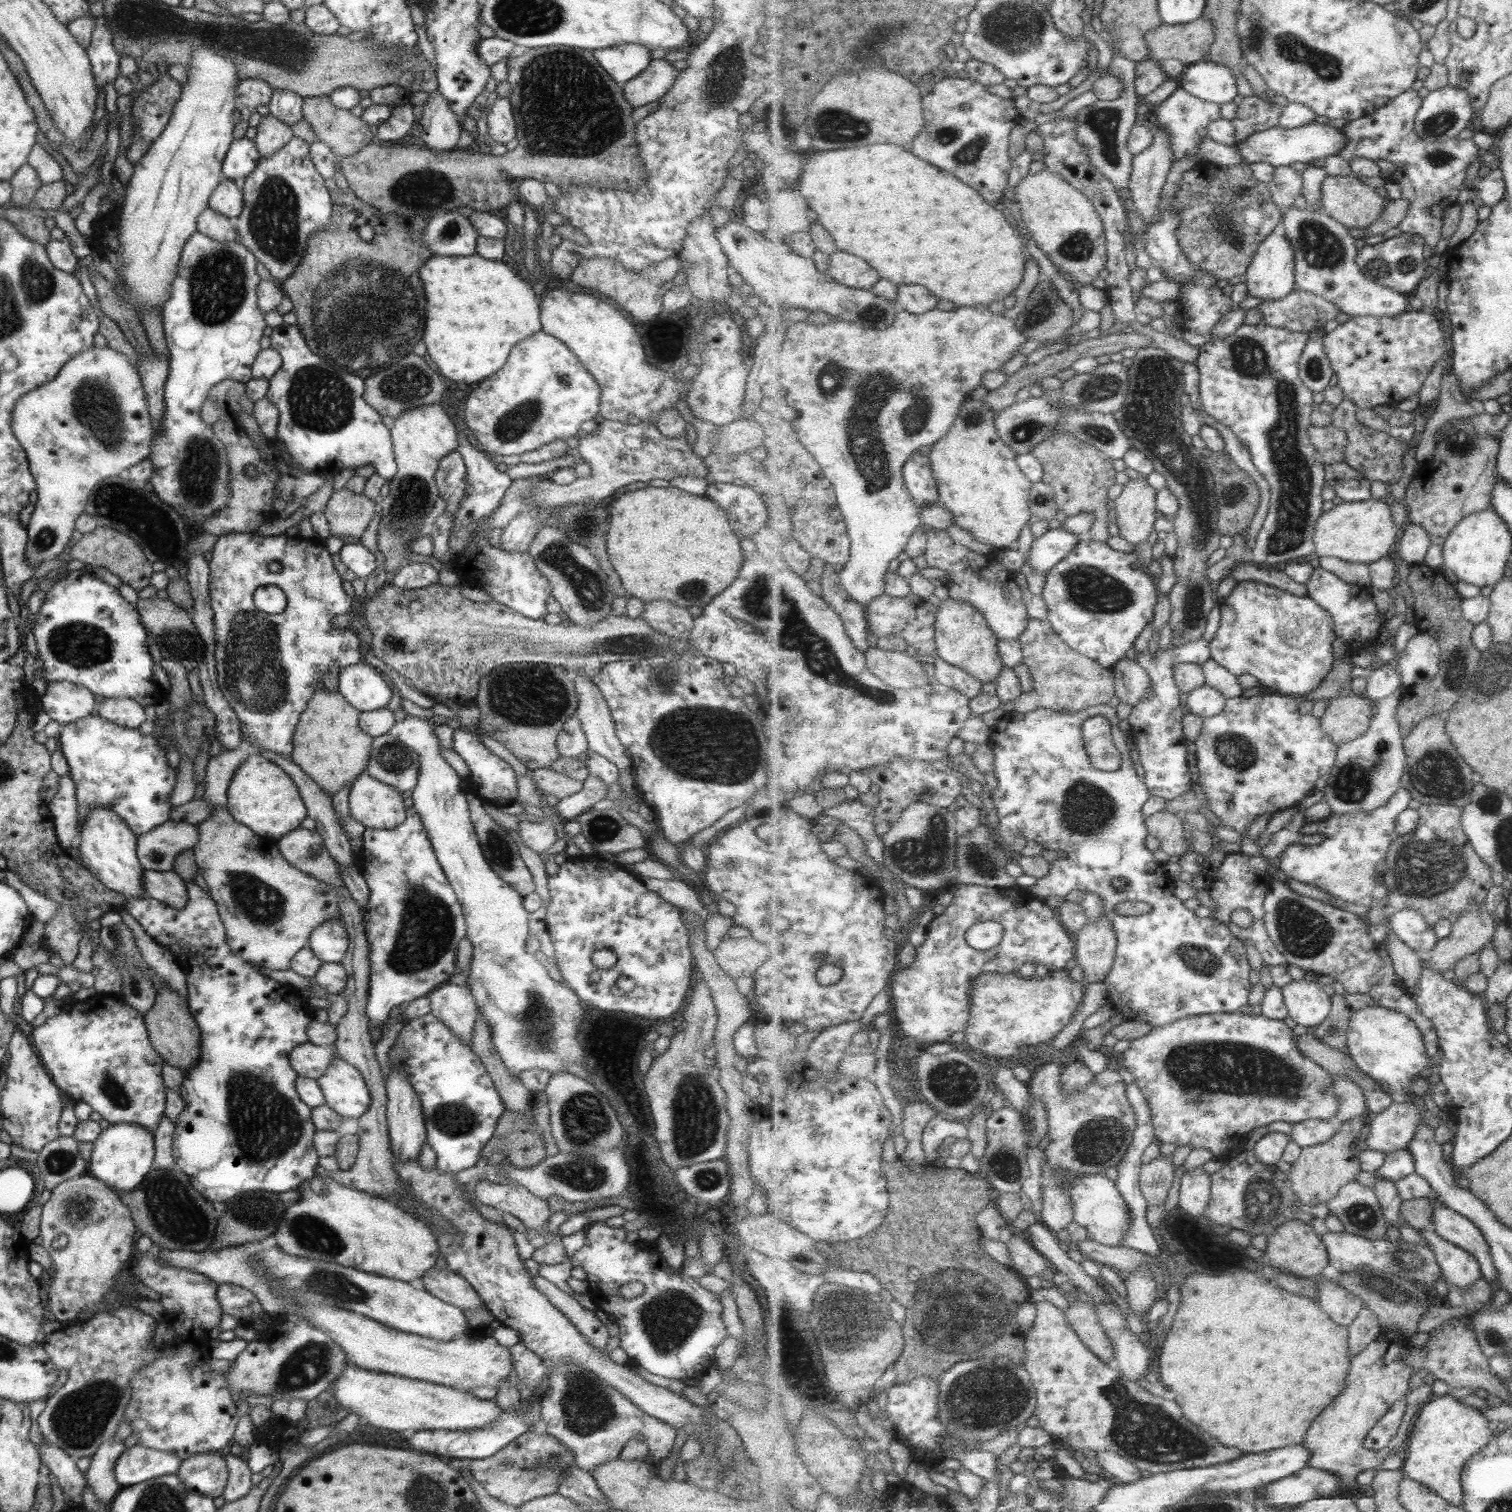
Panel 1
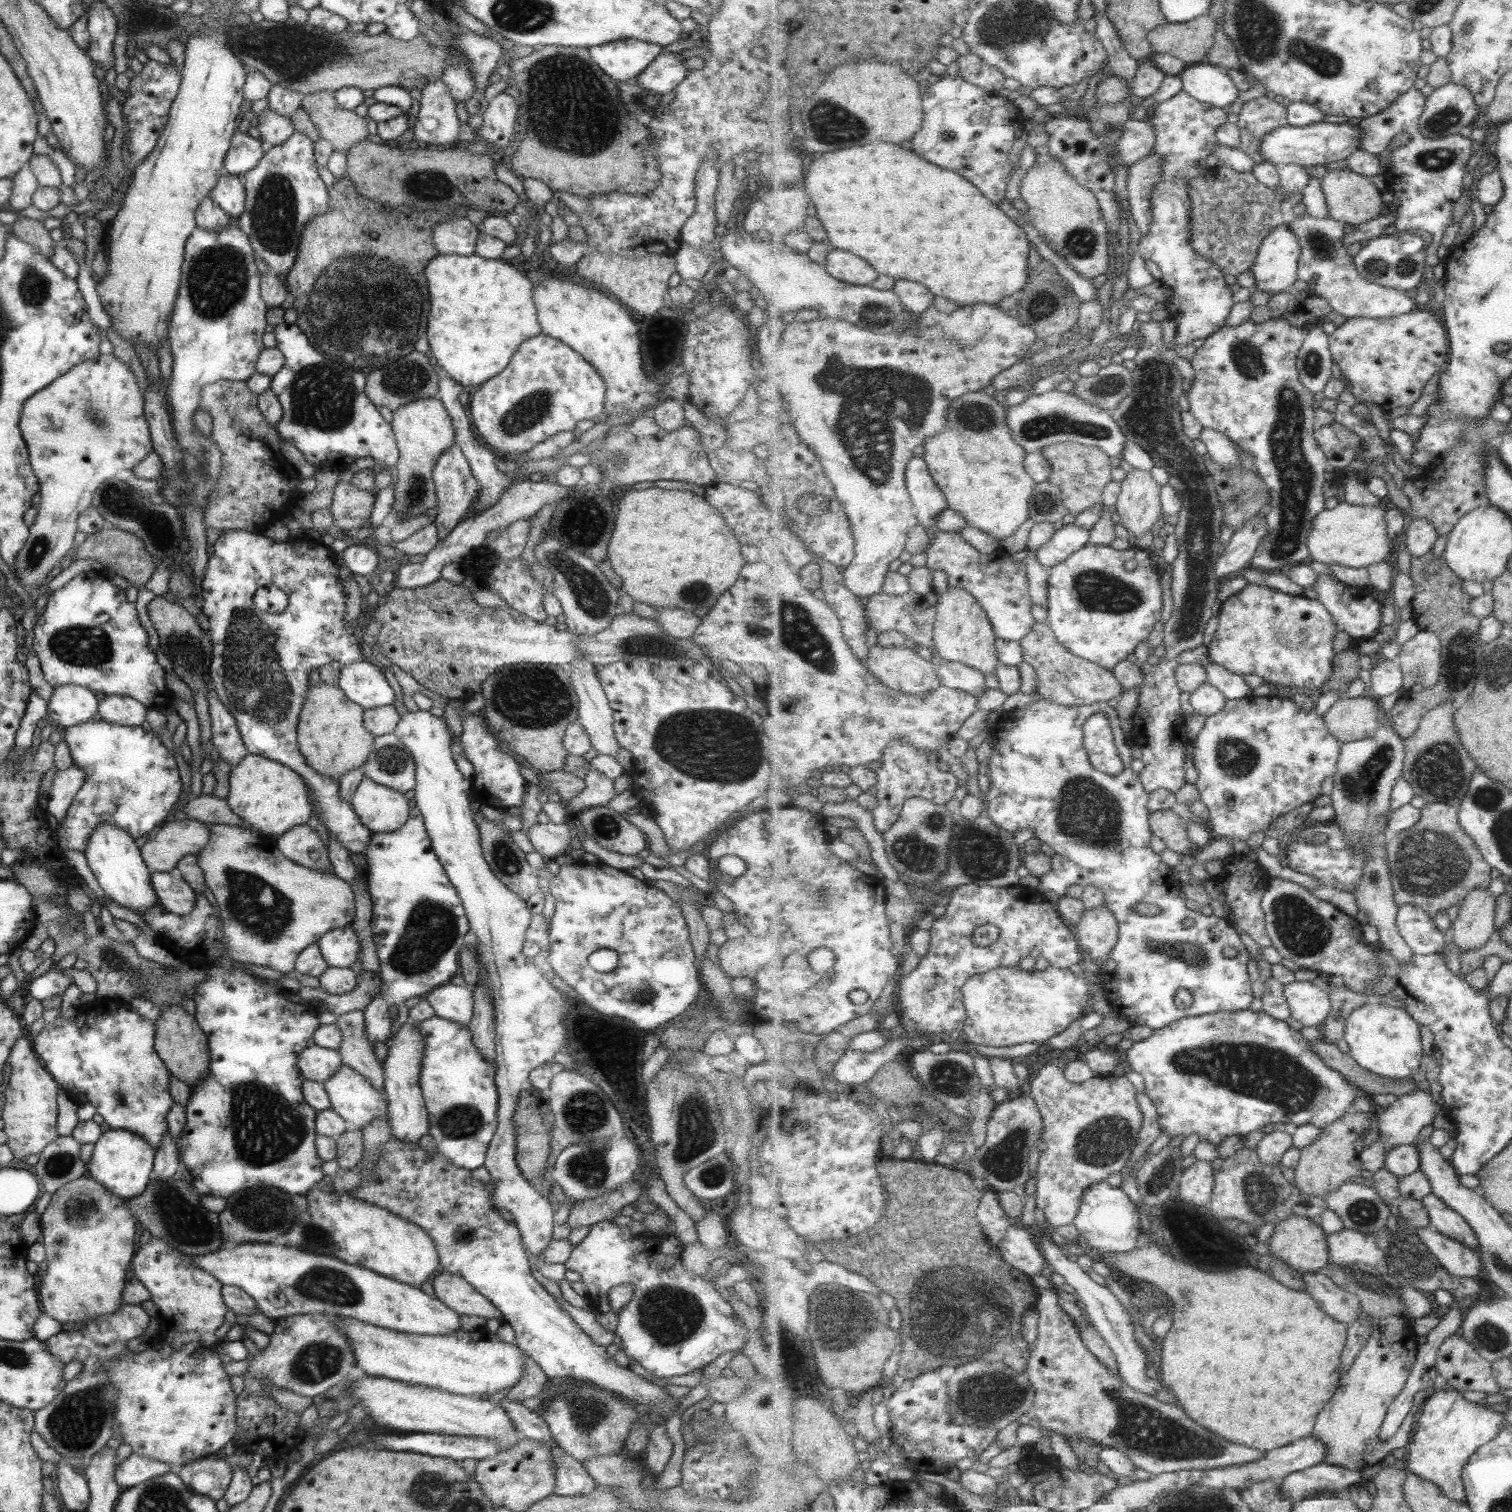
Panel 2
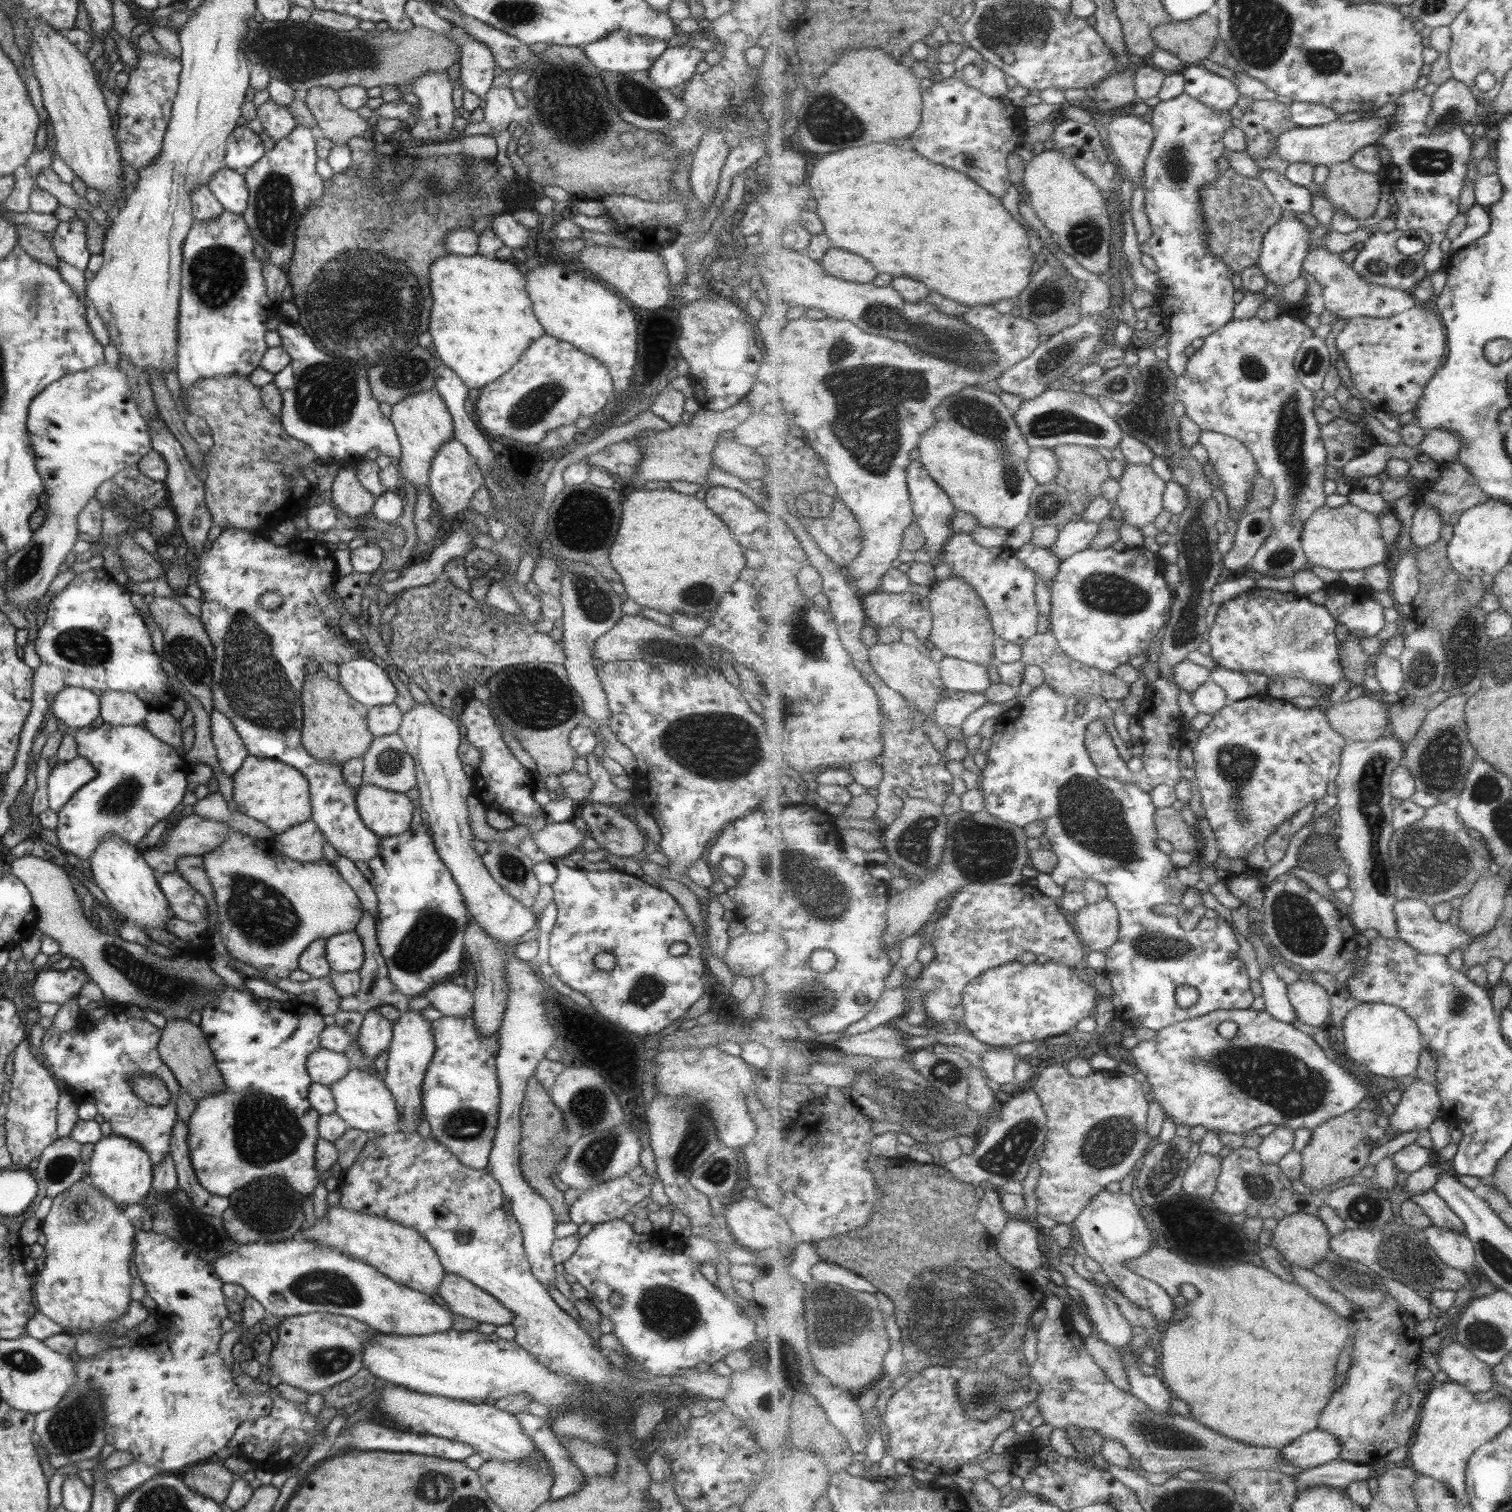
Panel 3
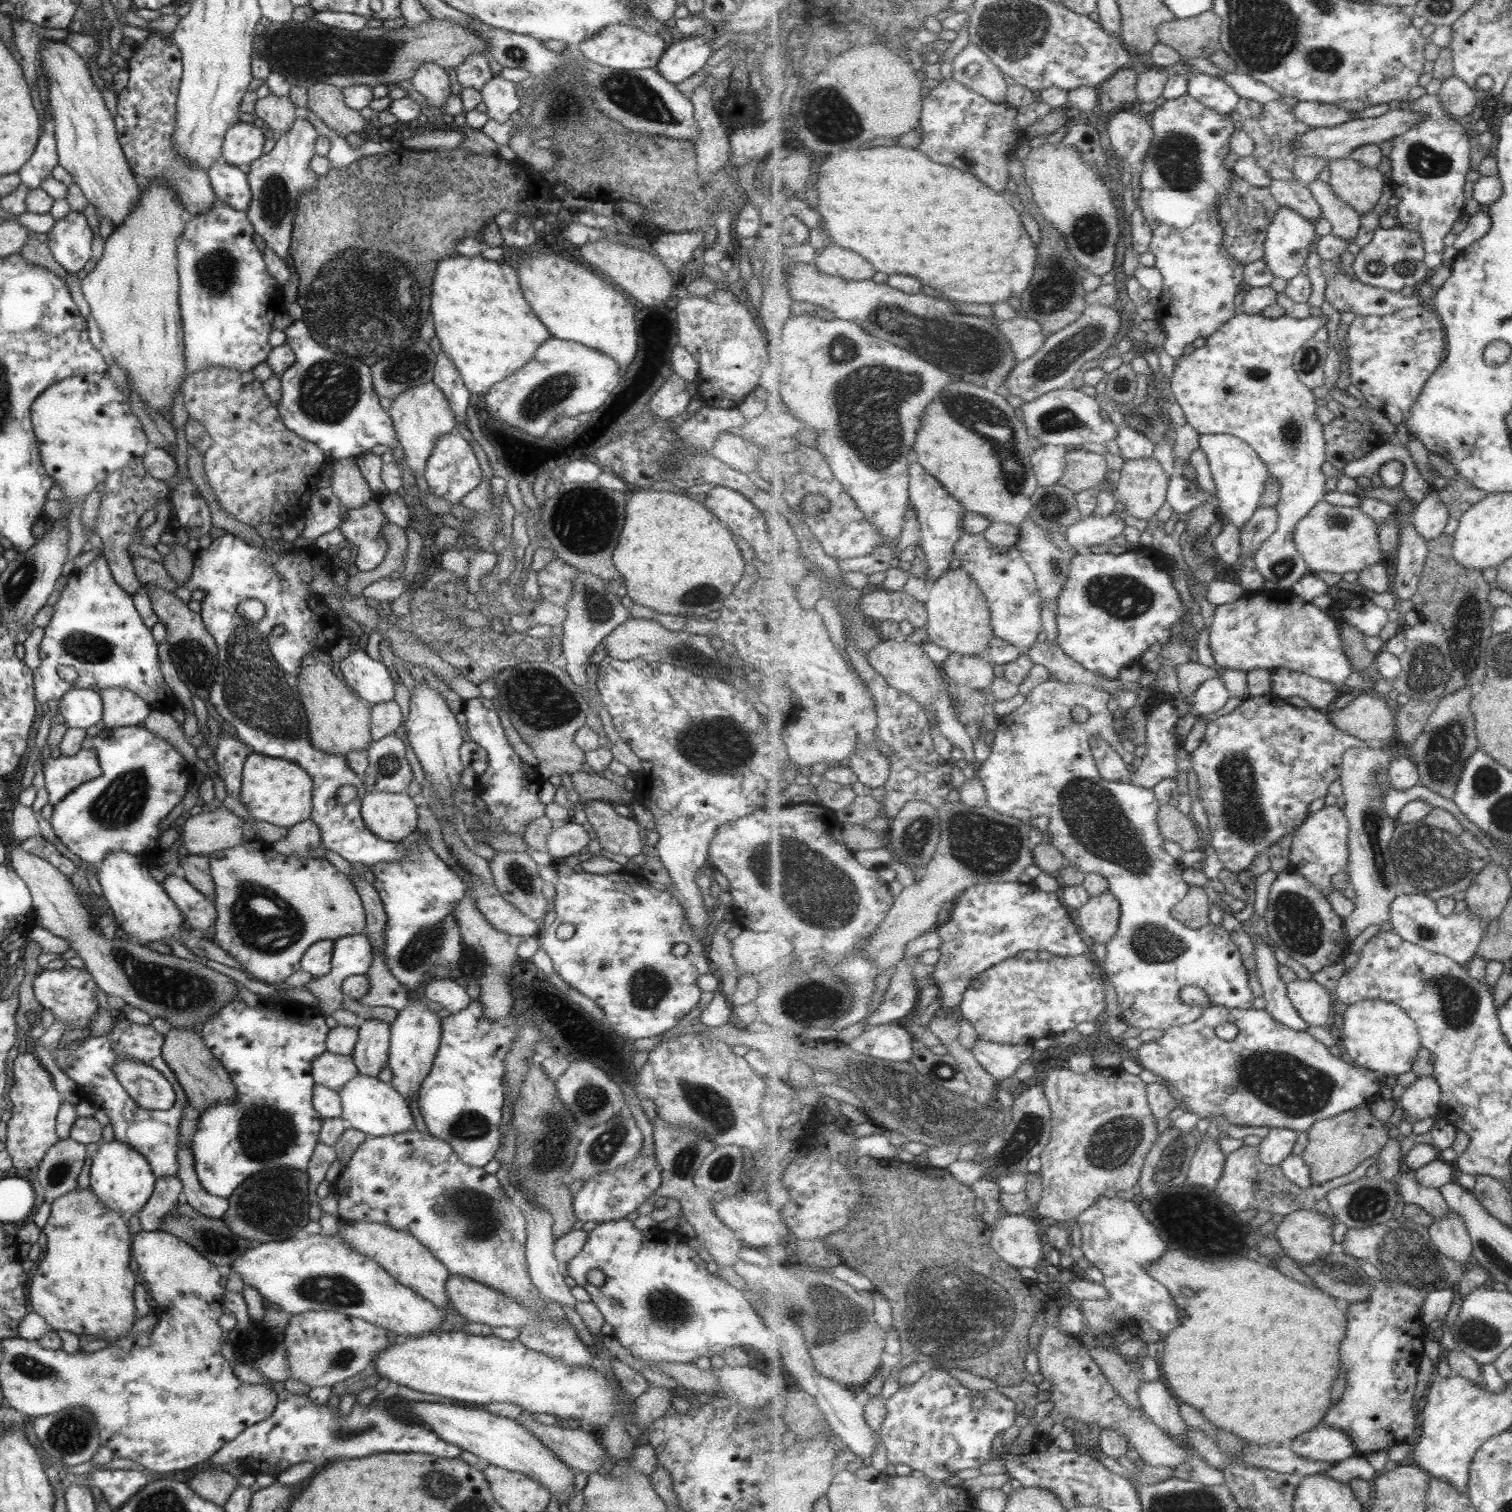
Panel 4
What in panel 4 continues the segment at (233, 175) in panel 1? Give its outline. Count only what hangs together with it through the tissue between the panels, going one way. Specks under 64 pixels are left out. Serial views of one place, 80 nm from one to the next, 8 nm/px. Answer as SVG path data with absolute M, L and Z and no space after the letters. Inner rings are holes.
M249 118L237 121L226 133L222 142L220 160L247 173L249 165L262 155L265 138L262 129L255 127Z

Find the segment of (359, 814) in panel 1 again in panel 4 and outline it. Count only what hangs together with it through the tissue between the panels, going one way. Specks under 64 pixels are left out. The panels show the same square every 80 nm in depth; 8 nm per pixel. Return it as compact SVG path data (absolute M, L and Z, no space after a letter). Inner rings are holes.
M371 792L360 800L360 815L364 825L380 839L397 843L416 828L417 801L404 792Z

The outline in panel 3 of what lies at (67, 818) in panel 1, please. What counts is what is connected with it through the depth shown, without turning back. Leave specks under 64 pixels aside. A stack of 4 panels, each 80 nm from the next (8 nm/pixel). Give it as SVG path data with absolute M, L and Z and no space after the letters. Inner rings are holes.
M76 756L68 763L57 763L50 769L47 779L49 810L55 813L61 810L73 793L87 784L95 774L94 768L82 756Z

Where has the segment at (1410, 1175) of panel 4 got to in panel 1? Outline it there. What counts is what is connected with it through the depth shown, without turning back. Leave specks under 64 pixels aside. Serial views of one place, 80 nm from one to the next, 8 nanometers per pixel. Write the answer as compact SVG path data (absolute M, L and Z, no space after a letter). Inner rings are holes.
M1436 1195L1432 1196L1435 1207L1432 1229L1445 1240L1470 1252L1479 1262L1484 1278L1498 1282L1498 1270L1493 1264L1492 1248L1484 1232L1468 1217L1445 1205Z

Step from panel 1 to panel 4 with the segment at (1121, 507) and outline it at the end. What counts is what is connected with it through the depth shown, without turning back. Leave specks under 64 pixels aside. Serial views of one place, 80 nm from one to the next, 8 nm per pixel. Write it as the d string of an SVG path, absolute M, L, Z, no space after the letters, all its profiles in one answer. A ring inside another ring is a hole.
M1151 458L1125 460L1115 484L1118 502L1131 517L1149 521L1161 510L1168 498L1171 477L1165 474L1161 464Z

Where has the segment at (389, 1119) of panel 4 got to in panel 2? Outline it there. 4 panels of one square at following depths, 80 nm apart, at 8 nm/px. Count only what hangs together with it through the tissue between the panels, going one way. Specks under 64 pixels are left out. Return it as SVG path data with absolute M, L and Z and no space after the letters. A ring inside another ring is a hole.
M341 1065L322 1082L330 1102L330 1109L357 1128L371 1120L386 1118L386 1100L369 1081L351 1068Z

